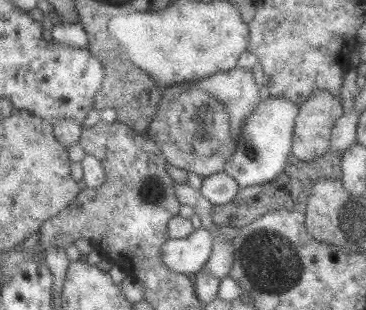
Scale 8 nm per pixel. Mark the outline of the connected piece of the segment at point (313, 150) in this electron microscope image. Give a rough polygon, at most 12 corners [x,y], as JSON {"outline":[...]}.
{"outline":[[317,90],[299,105],[291,154],[324,156],[342,101]]}

